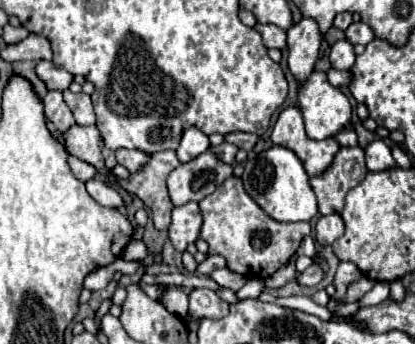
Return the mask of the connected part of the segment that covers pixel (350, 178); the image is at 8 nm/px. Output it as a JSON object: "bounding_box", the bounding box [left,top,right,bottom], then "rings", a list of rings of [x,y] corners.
{"bounding_box":[311,147,367,215],"rings":[[[361,147],[341,149],[333,165],[319,177],[311,177],[311,187],[319,201],[321,215],[333,215],[343,211],[345,195],[351,187],[359,185],[367,175],[365,155]]]}

